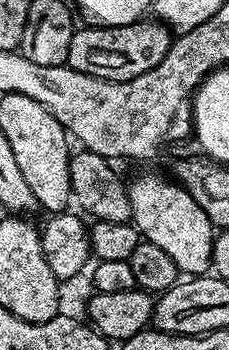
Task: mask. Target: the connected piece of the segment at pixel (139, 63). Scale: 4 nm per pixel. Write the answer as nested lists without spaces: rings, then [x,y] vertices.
[[[161,21],[146,22],[134,22],[126,27],[79,26],[68,45],[66,63],[80,73],[117,83],[140,77],[140,73],[148,73],[153,67],[160,65],[160,61],[164,61],[172,42],[172,32]]]

